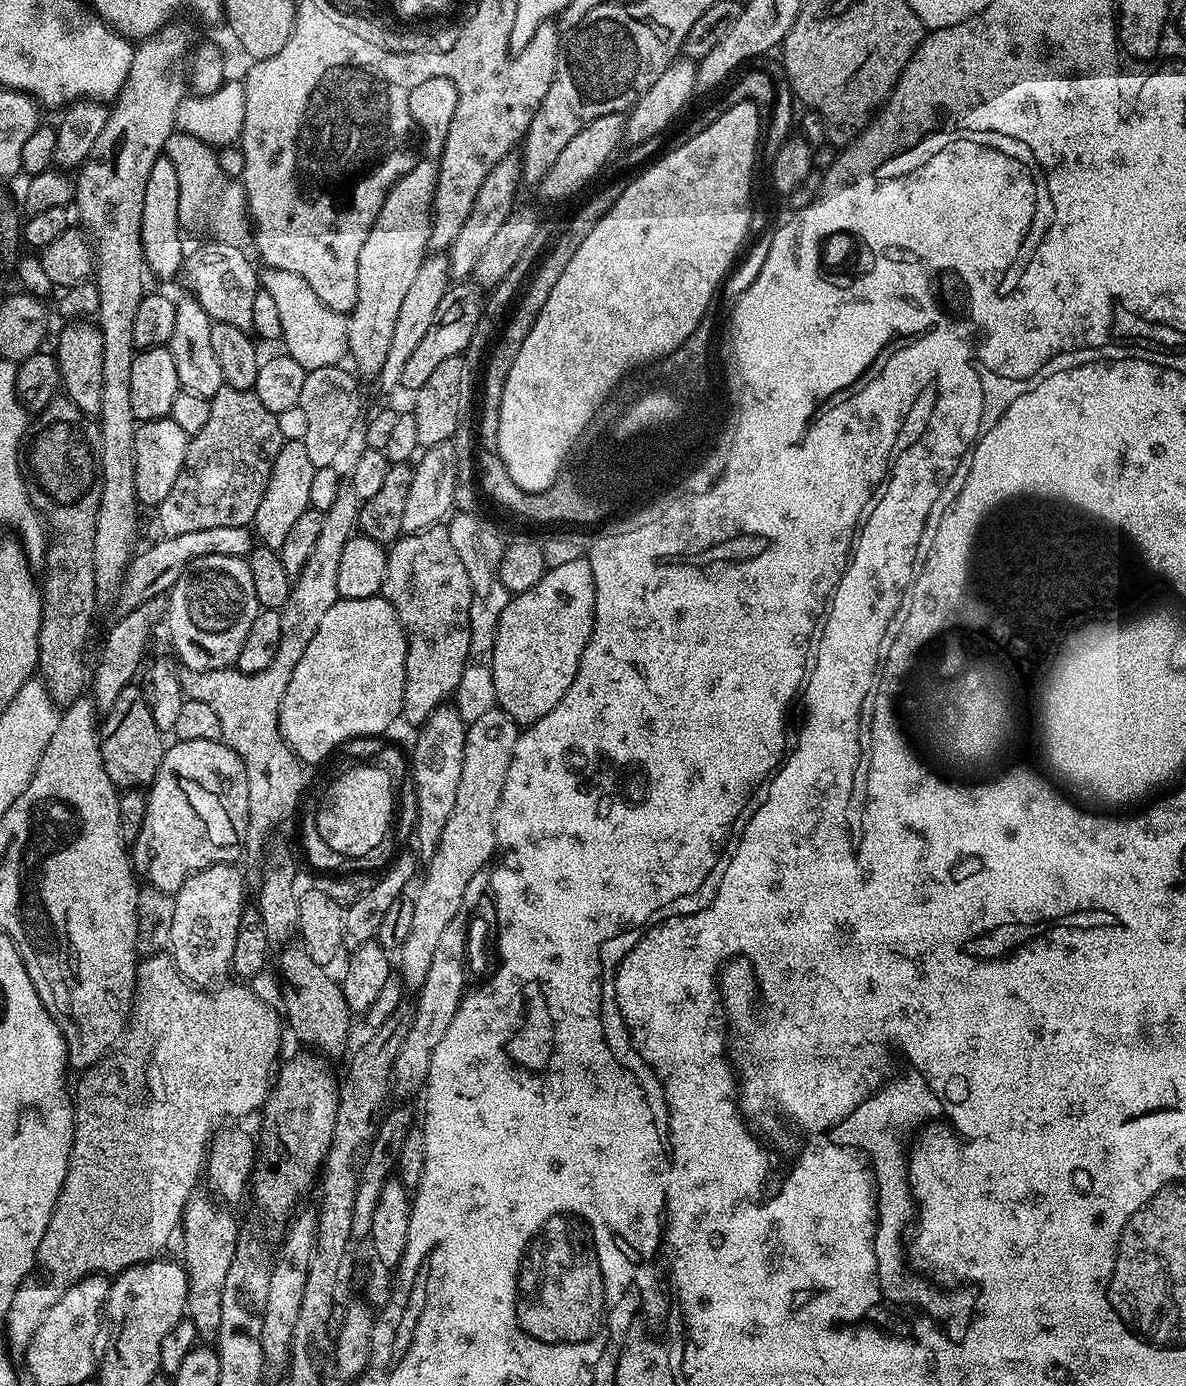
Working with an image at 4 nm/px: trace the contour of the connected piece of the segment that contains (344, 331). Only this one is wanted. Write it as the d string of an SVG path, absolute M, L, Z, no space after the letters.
M265 267L262 288L270 294L270 298L274 298L274 306L278 309L278 319L282 322L280 340L284 344L283 351L294 358L298 366L312 371L318 367L339 365L345 359L348 351L348 316L330 310L330 306L326 306L322 298L310 290L306 278L290 274L290 270Z

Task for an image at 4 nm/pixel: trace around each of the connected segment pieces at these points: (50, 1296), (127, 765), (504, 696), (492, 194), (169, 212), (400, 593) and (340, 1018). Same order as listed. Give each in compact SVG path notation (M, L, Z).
M161 954L158 956L146 956L143 957L137 963L136 966L136 995L132 998L132 1015L128 1021L128 1027L122 1037L122 1043L119 1045L120 1052L113 1051L111 1054L104 1057L97 1064L93 1064L91 1068L87 1069L83 1073L84 1076L80 1080L80 1085L77 1086L76 1092L74 1088L74 1134L72 1135L72 1149L70 1150L70 1158L68 1159L68 1169L66 1170L66 1178L62 1182L62 1190L58 1194L56 1199L56 1205L54 1210L50 1214L50 1222L46 1226L46 1234L42 1234L42 1242L38 1246L38 1254L36 1255L36 1266L34 1269L34 1275L25 1280L24 1283L18 1286L18 1290L14 1294L14 1298L10 1302L10 1310L8 1311L8 1323L6 1325L6 1331L8 1331L8 1337L6 1337L6 1343L13 1353L22 1354L30 1346L30 1342L34 1338L34 1330L38 1330L38 1326L42 1326L42 1322L46 1318L46 1310L50 1310L50 1306L54 1306L54 1302L58 1302L58 1298L65 1290L70 1286L74 1286L84 1276L91 1276L93 1274L119 1274L127 1270L127 1268L133 1268L136 1264L144 1264L148 1260L157 1259L161 1255L160 1252L168 1244L168 1239L172 1235L177 1235L178 1229L182 1224L182 1217L184 1215L184 1207L188 1199L197 1191L196 1183L201 1183L202 1173L206 1168L206 1161L208 1159L208 1150L212 1142L213 1136L216 1135L216 1129L221 1127L231 1116L248 1116L252 1111L259 1109L261 1105L267 1100L270 1091L270 1074L268 1078L268 1067L276 1060L276 1054L280 1050L280 1024L282 1028L282 1020L276 1012L268 1004L263 1004L254 993L251 992L251 987L245 986L243 983L235 982L236 984L229 983L227 986L217 987L215 990L201 990L185 980L184 976L178 969L176 969L175 962L172 961L171 955Z
M130 686L122 690L122 694L118 694L118 702L107 709L105 716L108 717L102 720L100 753L110 782L120 790L143 789L151 785L164 757L166 740L160 728L154 726L154 714L150 714L143 687Z
M588 558L549 567L544 576L530 590L517 592L511 597L498 618L498 634L494 638L492 673L494 674L494 694L502 711L510 714L518 726L537 724L558 702L562 694L570 690L570 682L578 674L582 662L582 650L590 642L592 627L596 621L596 591L592 561Z
M509 154L496 163L494 170L490 170L490 174L486 174L486 179L482 181L482 186L478 190L478 198L474 198L474 207L471 208L466 222L462 222L462 230L458 230L454 242L446 249L453 279L464 280L471 277L479 255L486 250L486 245L494 238L495 232L502 227L502 222L506 222L506 218L510 218L510 214L517 207L516 191L519 188L522 188L520 156Z
M161 154L150 169L150 178L146 182L146 194L142 197L142 250L144 251L144 266L149 273L152 272L160 280L172 280L181 275L184 267L186 247L180 241L182 229L180 227L180 170L175 159L168 154Z
M443 523L423 528L420 532L401 535L388 548L386 578L382 595L389 600L398 614L404 635L408 637L406 650L406 682L404 683L403 723L419 726L442 706L451 701L456 694L456 687L462 678L462 670L468 664L470 650L470 602L472 601L472 583L458 550L450 546L450 534Z
M289 942L279 949L280 980L284 983L284 1012L286 1024L309 1049L325 1057L340 1056L348 1044L348 1031L352 1028L354 1014L348 1009L344 990L339 979L327 972L303 943Z

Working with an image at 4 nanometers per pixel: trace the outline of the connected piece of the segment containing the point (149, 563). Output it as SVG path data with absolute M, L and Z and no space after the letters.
M214 526L214 530L194 530L194 534L178 534L177 536L164 536L157 544L149 548L141 547L128 563L128 570L120 584L120 594L114 601L117 613L123 614L142 606L142 602L150 602L150 598L164 596L174 582L186 570L190 562L199 556L210 554L226 554L227 556L247 557L254 547L254 532L251 527L242 526Z

